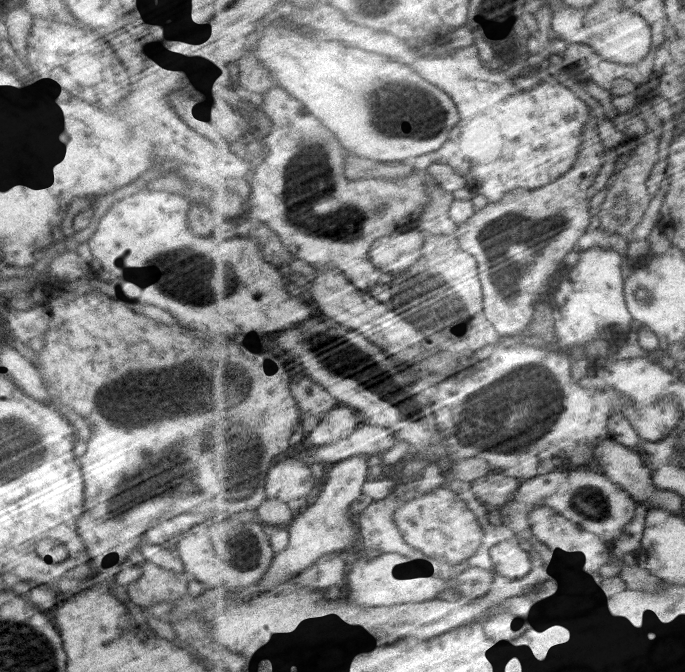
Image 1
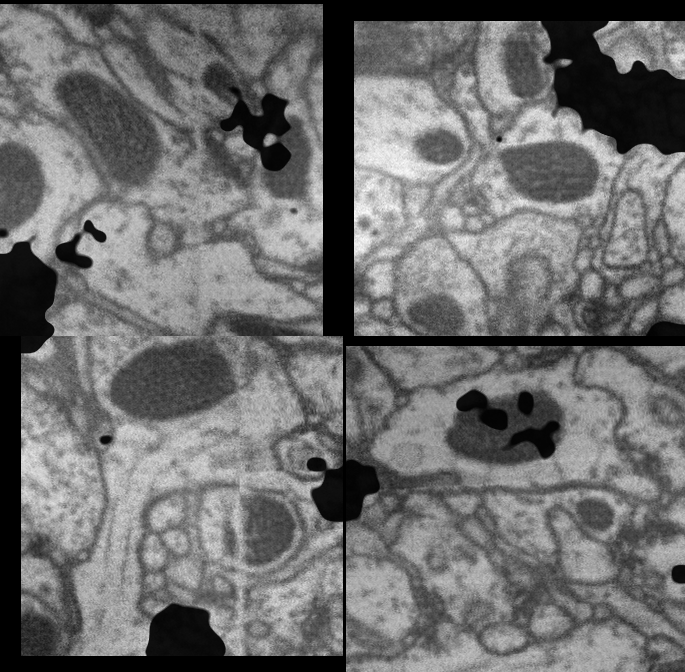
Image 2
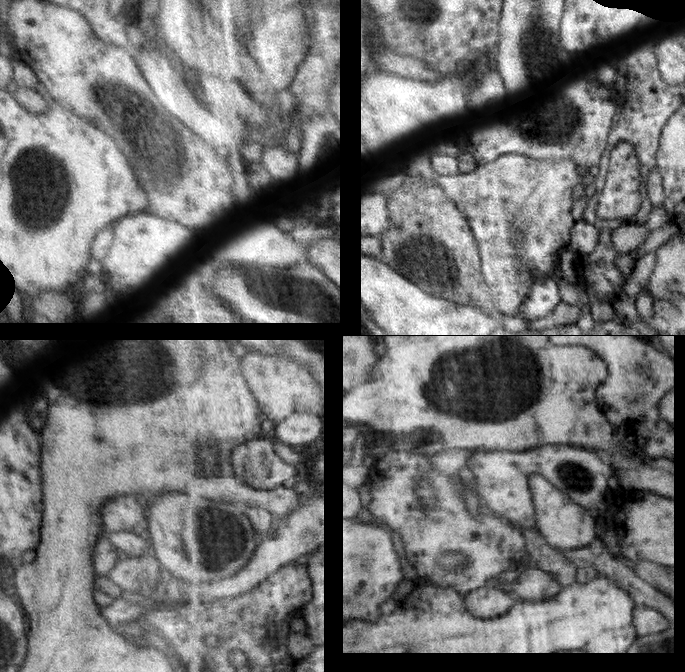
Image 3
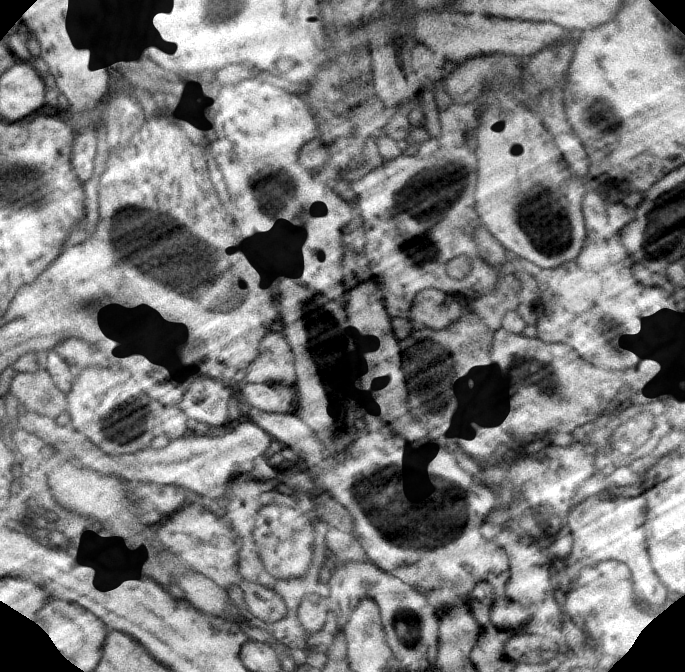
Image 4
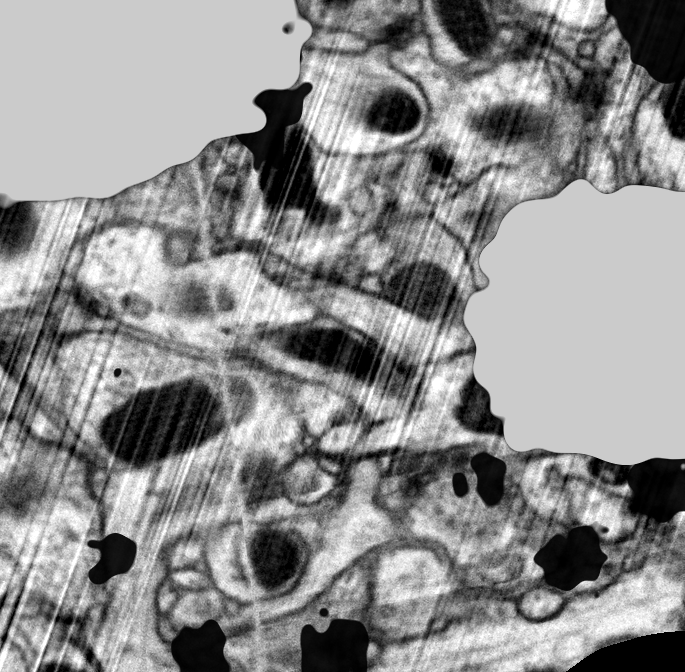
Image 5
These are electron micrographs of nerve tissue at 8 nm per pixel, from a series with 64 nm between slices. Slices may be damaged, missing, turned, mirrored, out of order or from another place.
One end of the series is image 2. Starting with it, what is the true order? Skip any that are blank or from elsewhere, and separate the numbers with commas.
2, 3, 5, 4, 1

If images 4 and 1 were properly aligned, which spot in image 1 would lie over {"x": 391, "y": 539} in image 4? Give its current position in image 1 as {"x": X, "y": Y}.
{"x": 517, "y": 450}

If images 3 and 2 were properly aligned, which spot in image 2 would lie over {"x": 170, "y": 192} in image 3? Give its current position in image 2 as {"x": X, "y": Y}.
{"x": 133, "y": 178}

